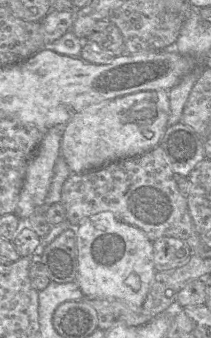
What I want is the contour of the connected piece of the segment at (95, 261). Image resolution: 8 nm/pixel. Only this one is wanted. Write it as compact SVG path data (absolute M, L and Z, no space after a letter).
M100 212L86 218L77 228L78 275L76 282L88 299L114 298L133 307L143 305L154 280L153 243L136 226L119 220L111 212Z

